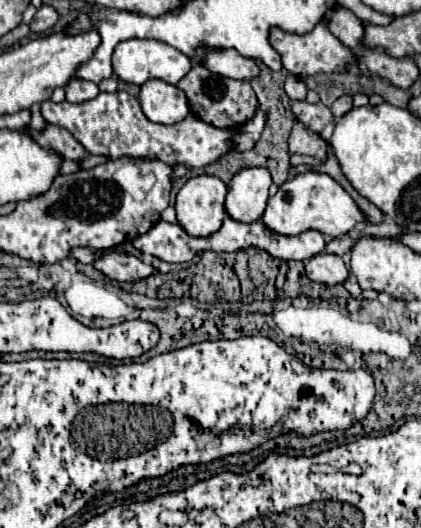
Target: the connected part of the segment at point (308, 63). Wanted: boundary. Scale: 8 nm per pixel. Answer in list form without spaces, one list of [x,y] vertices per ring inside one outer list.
[[[321,21],[313,27],[313,31],[305,33],[305,35],[295,35],[295,33],[285,33],[277,27],[271,29],[269,33],[269,41],[273,45],[273,49],[281,55],[283,67],[297,75],[297,77],[307,77],[307,75],[315,75],[315,73],[333,73],[333,71],[345,71],[349,65],[355,63],[355,53],[345,47],[329,29],[327,25]]]

